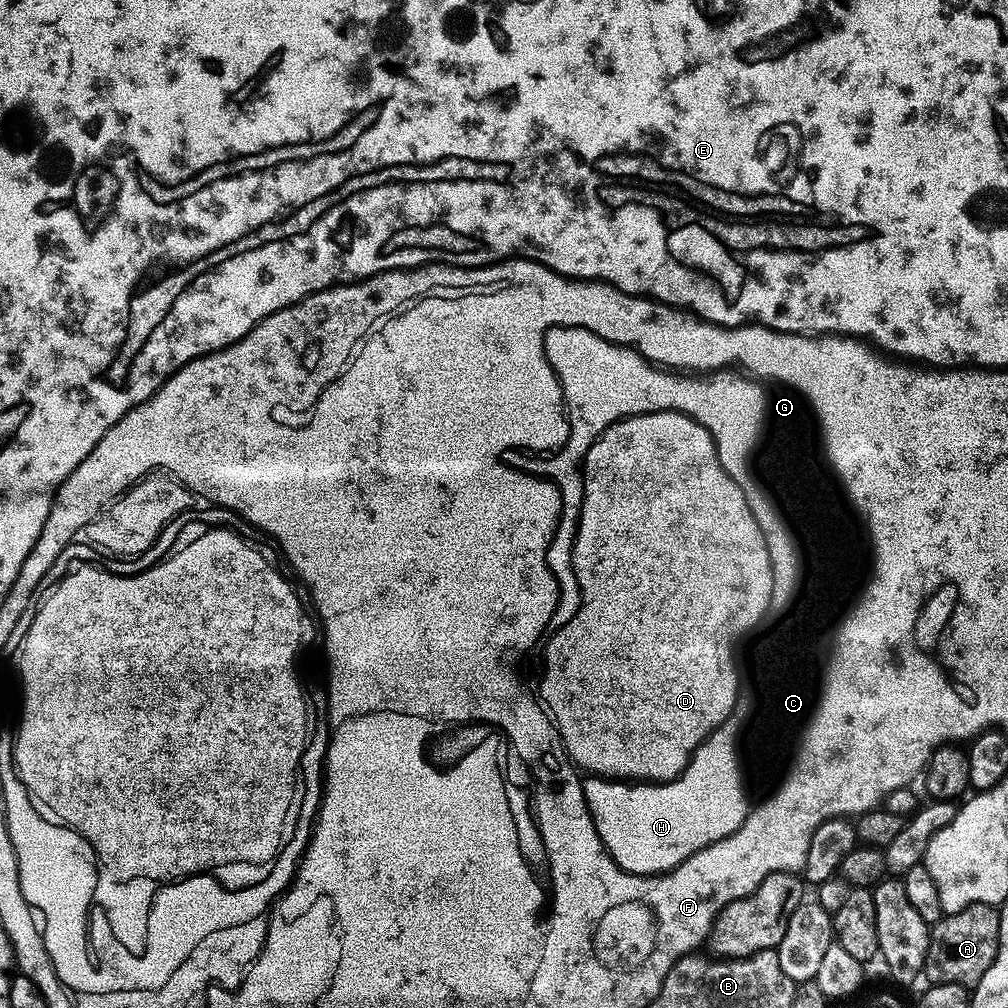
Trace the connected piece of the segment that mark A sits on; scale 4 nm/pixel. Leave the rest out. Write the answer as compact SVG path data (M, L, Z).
M971 904L957 912L944 915L936 924L931 925L928 934L928 949L924 963L923 979L928 979L929 985L957 984L969 990L976 987L976 983L990 970L995 962L1000 945L1000 909L994 904Z

